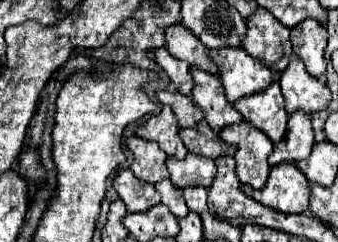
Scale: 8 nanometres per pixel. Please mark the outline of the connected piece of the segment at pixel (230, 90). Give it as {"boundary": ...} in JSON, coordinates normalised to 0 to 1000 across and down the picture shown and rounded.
{"boundary":[[[651,198],[615,215],[651,289],[663,388],[675,421],[698,421],[734,388],[757,388],[805,339],[811,306],[775,256],[716,198]]]}

